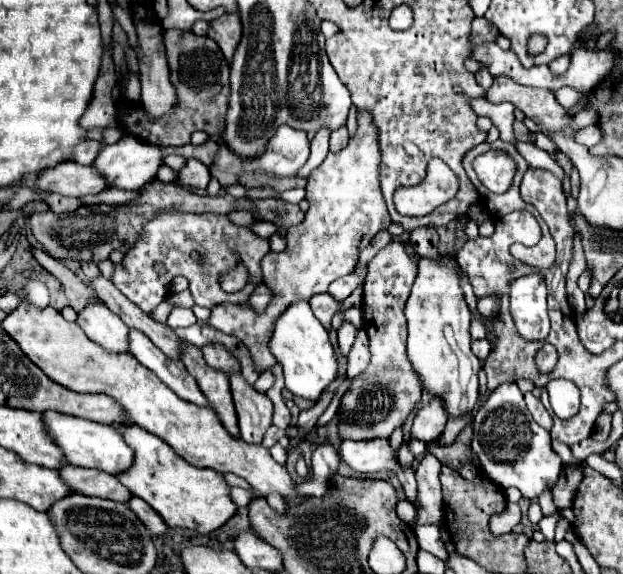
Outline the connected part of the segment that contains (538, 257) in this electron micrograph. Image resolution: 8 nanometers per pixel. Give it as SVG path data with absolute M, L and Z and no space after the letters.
M542 224L542 238L536 246L512 246L510 248L512 256L524 264L530 264L534 268L550 268L554 264L554 240L548 232L548 226Z

